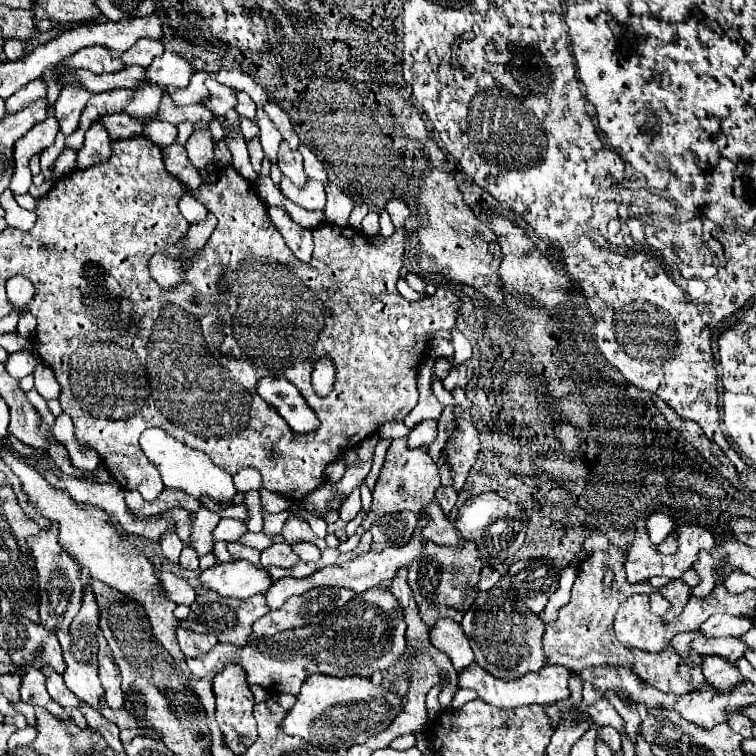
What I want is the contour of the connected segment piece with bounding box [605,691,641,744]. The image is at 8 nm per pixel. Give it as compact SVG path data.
M609 691L607 695L605 695L605 699L609 701L617 710L617 712L621 715L621 717L625 720L625 729L628 734L629 740L635 744L636 736L638 734L638 730L641 726L641 719L638 714L636 705L625 705L623 701L613 691Z

